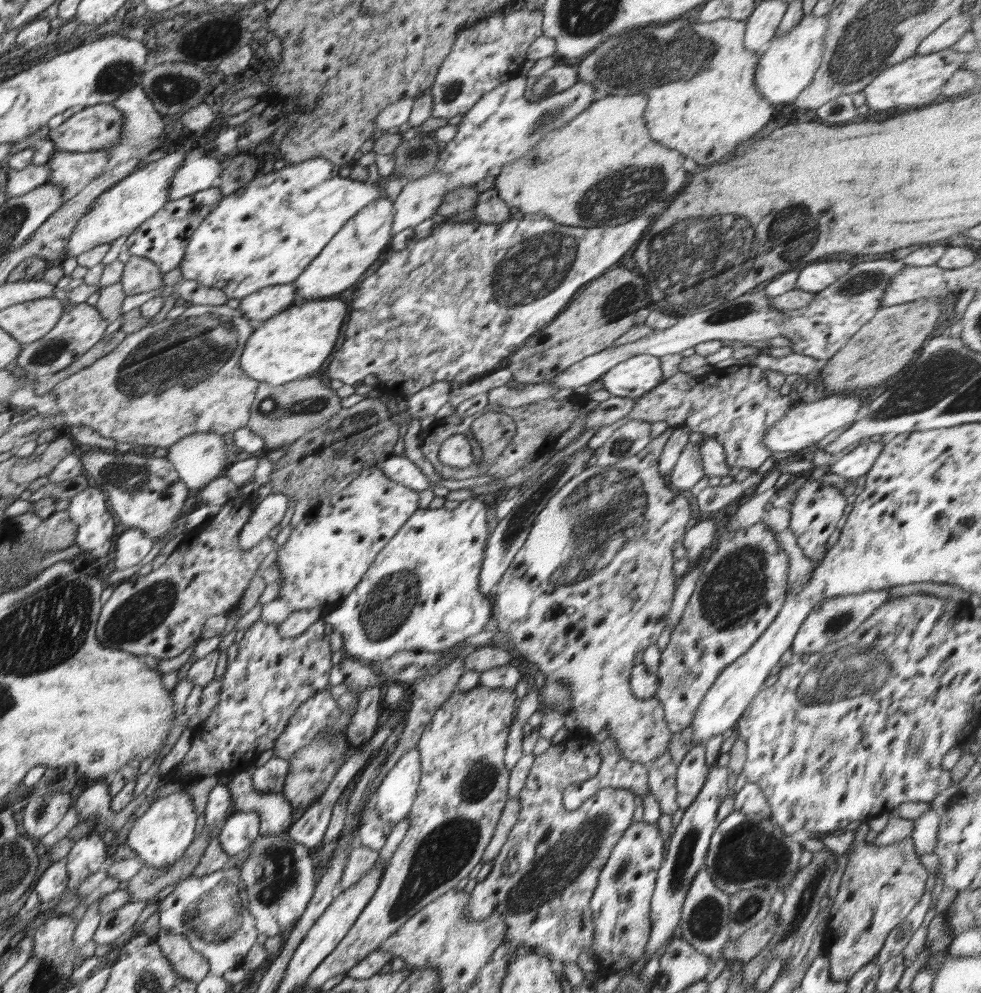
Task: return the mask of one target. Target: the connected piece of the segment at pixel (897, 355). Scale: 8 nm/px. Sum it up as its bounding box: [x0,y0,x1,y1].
[820,299,943,395]

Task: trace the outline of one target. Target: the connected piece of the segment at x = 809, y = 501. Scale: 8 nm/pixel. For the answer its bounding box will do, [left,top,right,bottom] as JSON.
[788,479,847,572]

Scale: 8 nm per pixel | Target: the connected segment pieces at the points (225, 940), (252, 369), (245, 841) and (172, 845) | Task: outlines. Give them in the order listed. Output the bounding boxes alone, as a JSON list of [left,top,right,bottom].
[[159,866,258,976],[241,300,348,385],[218,810,260,857],[122,790,198,869]]

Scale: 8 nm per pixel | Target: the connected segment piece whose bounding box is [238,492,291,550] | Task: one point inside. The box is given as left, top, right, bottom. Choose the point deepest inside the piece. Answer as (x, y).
(269, 513)

